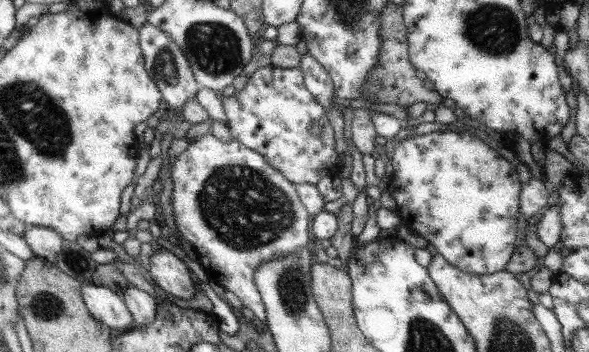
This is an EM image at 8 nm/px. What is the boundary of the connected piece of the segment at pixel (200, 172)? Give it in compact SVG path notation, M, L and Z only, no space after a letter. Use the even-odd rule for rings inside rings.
M210 132L195 139L173 161L172 183L173 213L179 231L177 236L187 240L194 248L197 261L205 269L209 280L235 294L256 317L256 323L264 327L268 317L263 298L256 288L256 269L265 261L281 259L309 244L309 214L301 204L293 184L280 170L273 168L261 153L235 139L222 141Z

